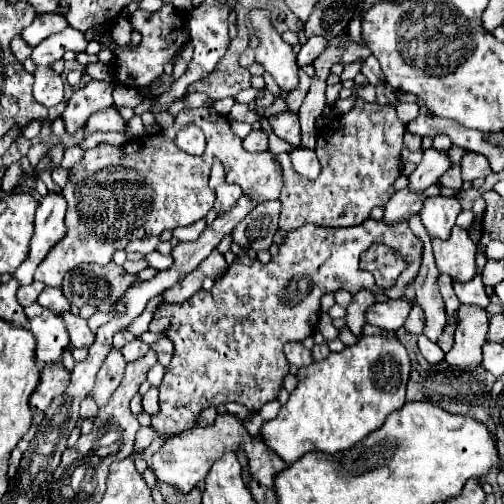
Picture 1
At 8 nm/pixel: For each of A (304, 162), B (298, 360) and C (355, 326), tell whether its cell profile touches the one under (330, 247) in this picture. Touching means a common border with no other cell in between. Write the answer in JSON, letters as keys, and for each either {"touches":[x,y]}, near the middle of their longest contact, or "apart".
{"A":"apart","B":{"touches":[283,350]},"C":{"touches":[364,290]}}

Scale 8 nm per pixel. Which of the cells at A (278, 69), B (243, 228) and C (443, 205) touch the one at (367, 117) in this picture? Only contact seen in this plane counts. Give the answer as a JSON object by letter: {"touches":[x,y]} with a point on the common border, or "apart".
{"A":"apart","B":{"touches":[279,213]},"C":"apart"}

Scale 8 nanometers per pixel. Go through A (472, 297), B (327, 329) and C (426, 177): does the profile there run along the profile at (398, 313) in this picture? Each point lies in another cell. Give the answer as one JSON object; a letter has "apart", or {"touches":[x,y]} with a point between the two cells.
{"A":"apart","B":"apart","C":"apart"}

